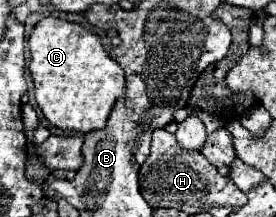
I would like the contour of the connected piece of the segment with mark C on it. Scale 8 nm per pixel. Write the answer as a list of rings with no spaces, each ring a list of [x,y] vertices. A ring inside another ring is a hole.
[[[46,16],[32,30],[28,44],[34,98],[46,120],[60,130],[74,130],[78,134],[104,128],[112,106],[124,96],[126,78],[122,66],[112,60],[100,36],[82,24]]]

